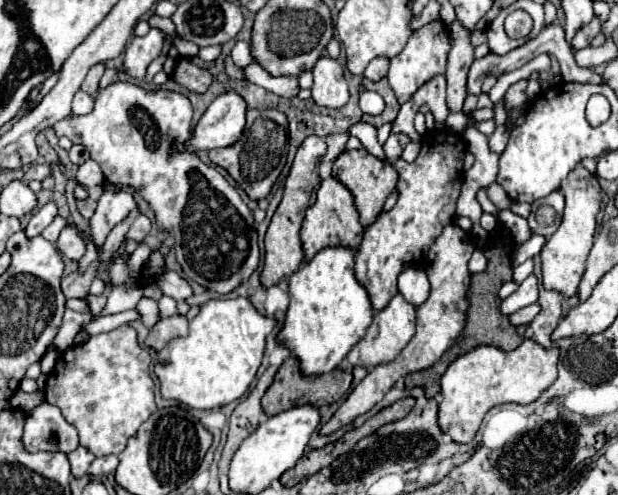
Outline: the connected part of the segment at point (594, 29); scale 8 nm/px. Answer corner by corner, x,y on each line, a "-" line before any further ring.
595,17
591,23
587,23
585,27
581,27
581,29
577,31
577,35
575,35
573,41
571,41
571,47
573,47
575,51
579,51
579,49
583,49
583,47
589,47
591,41
599,35
599,31
601,31
601,23
599,23
599,19

